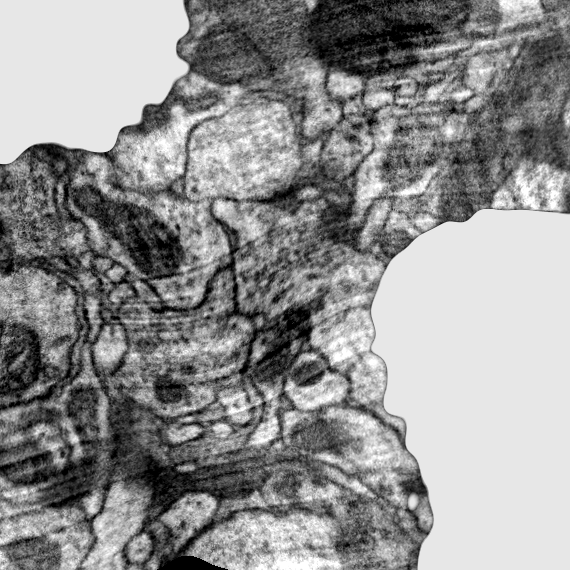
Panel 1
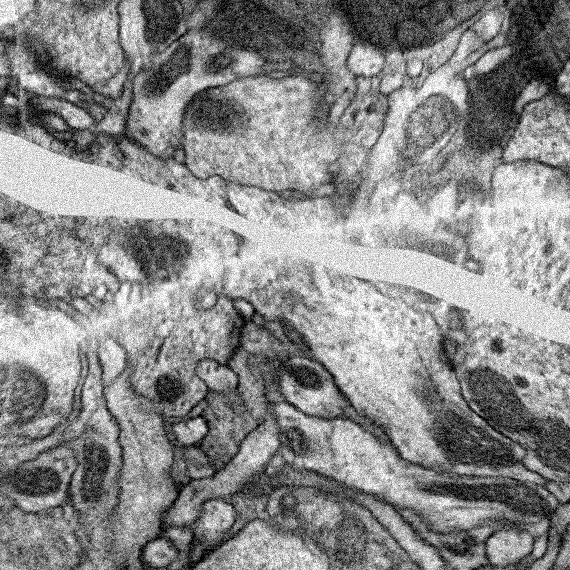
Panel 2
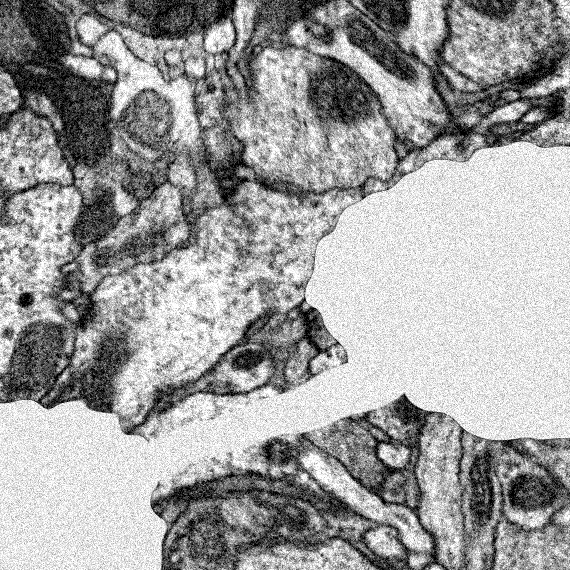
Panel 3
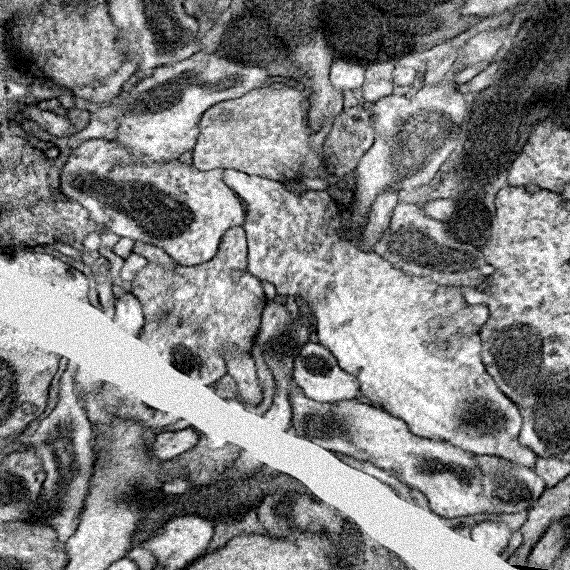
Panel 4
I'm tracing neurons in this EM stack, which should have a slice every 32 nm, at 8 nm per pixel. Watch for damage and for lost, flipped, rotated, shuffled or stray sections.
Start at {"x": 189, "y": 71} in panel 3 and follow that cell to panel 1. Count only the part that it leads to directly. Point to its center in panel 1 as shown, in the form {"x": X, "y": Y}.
{"x": 373, "y": 98}

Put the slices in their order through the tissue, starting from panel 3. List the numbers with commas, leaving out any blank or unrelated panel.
3, 2, 4, 1

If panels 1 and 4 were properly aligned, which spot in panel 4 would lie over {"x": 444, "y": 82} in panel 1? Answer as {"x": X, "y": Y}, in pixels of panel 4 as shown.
{"x": 444, "y": 66}

